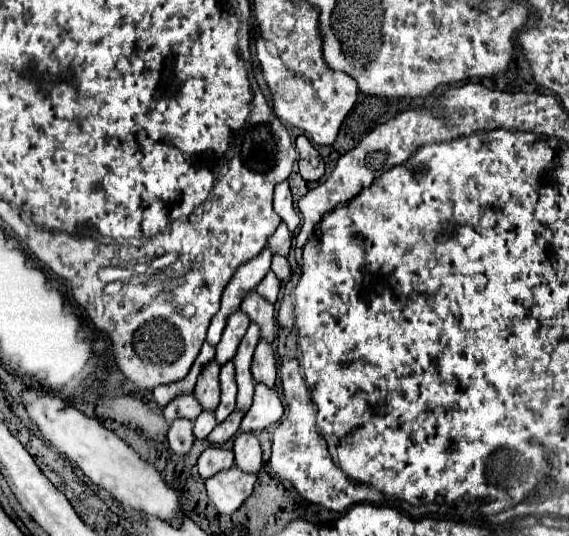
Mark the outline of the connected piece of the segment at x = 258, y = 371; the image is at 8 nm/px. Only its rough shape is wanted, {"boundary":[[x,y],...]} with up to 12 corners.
{"boundary":[[261,340],[255,348],[251,374],[255,382],[275,386],[277,360]]}

